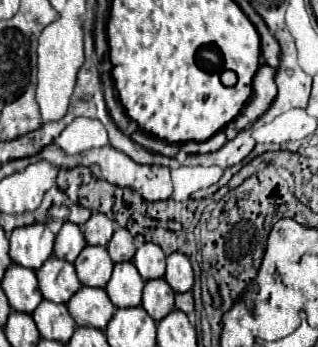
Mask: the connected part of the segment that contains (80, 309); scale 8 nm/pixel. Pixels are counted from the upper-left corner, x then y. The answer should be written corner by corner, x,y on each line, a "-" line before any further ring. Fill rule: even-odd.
81,286
81,290
73,294
71,302
67,302
67,308
77,326
87,326
97,330
105,330
117,310
105,290
89,286

